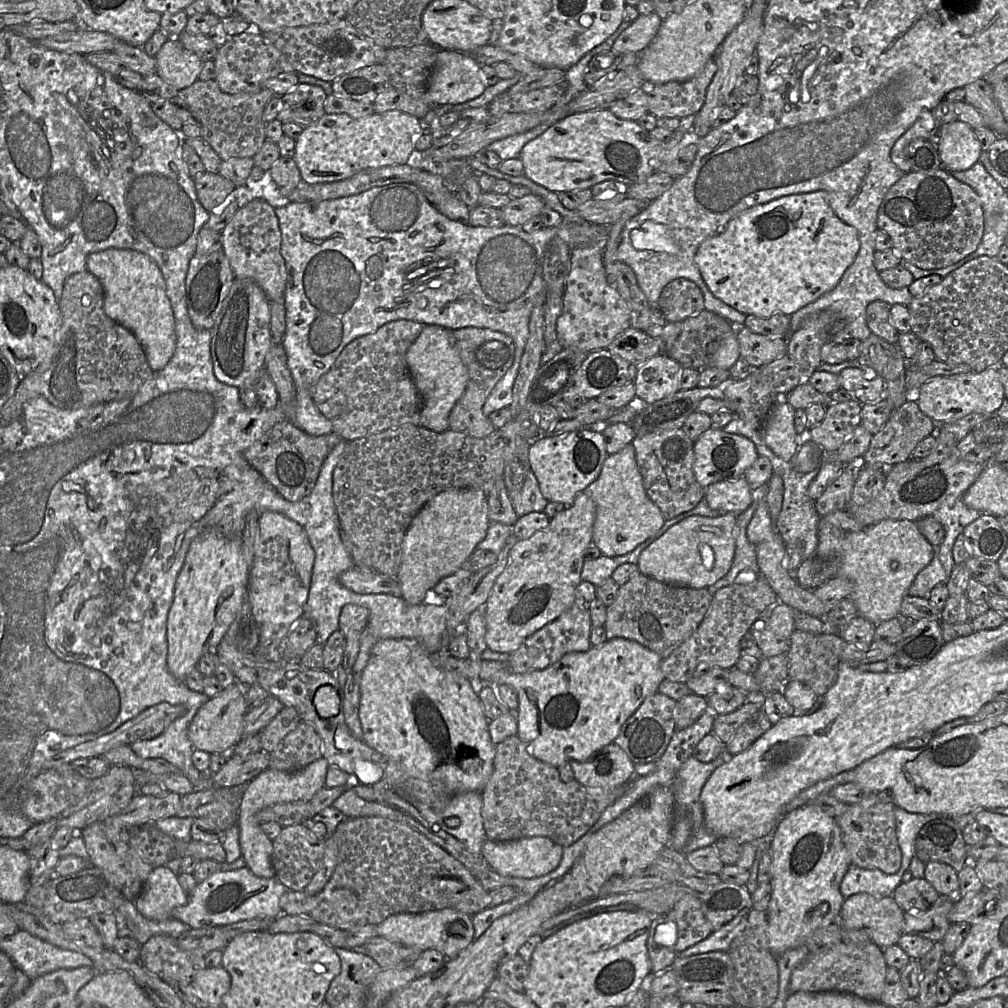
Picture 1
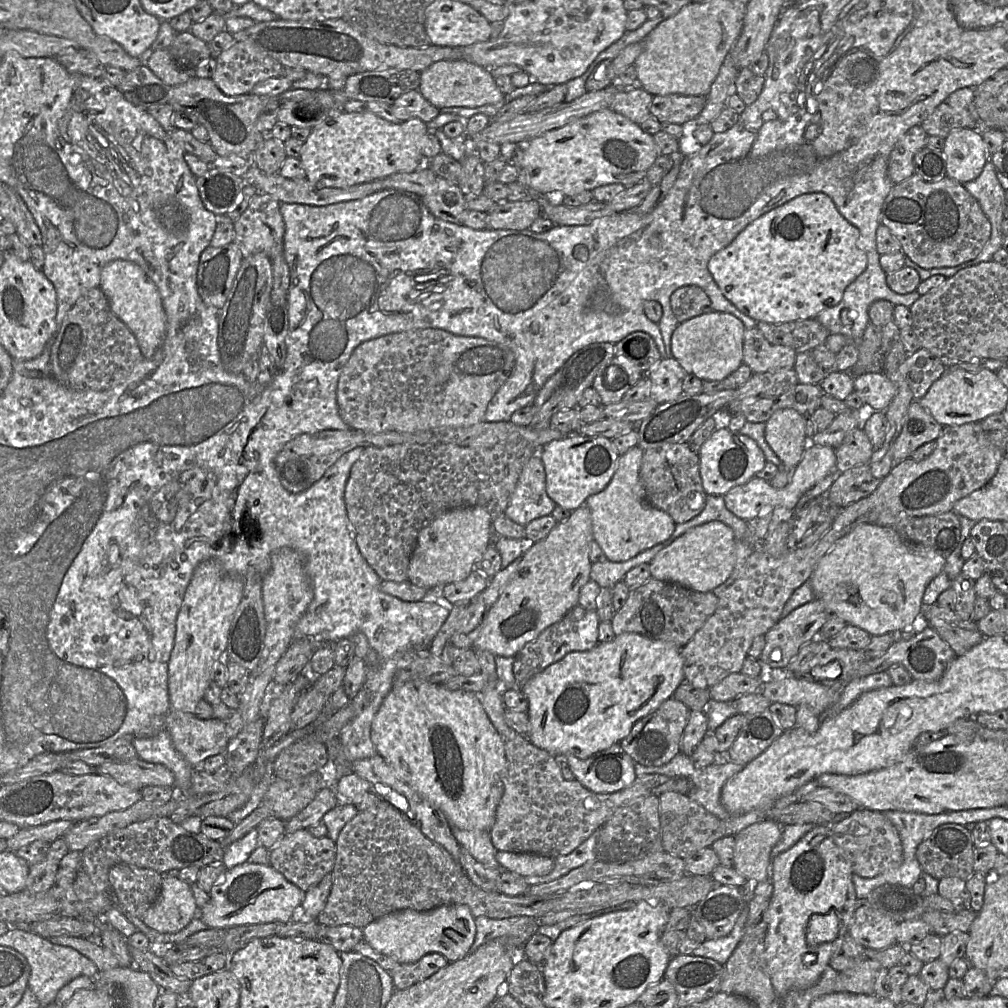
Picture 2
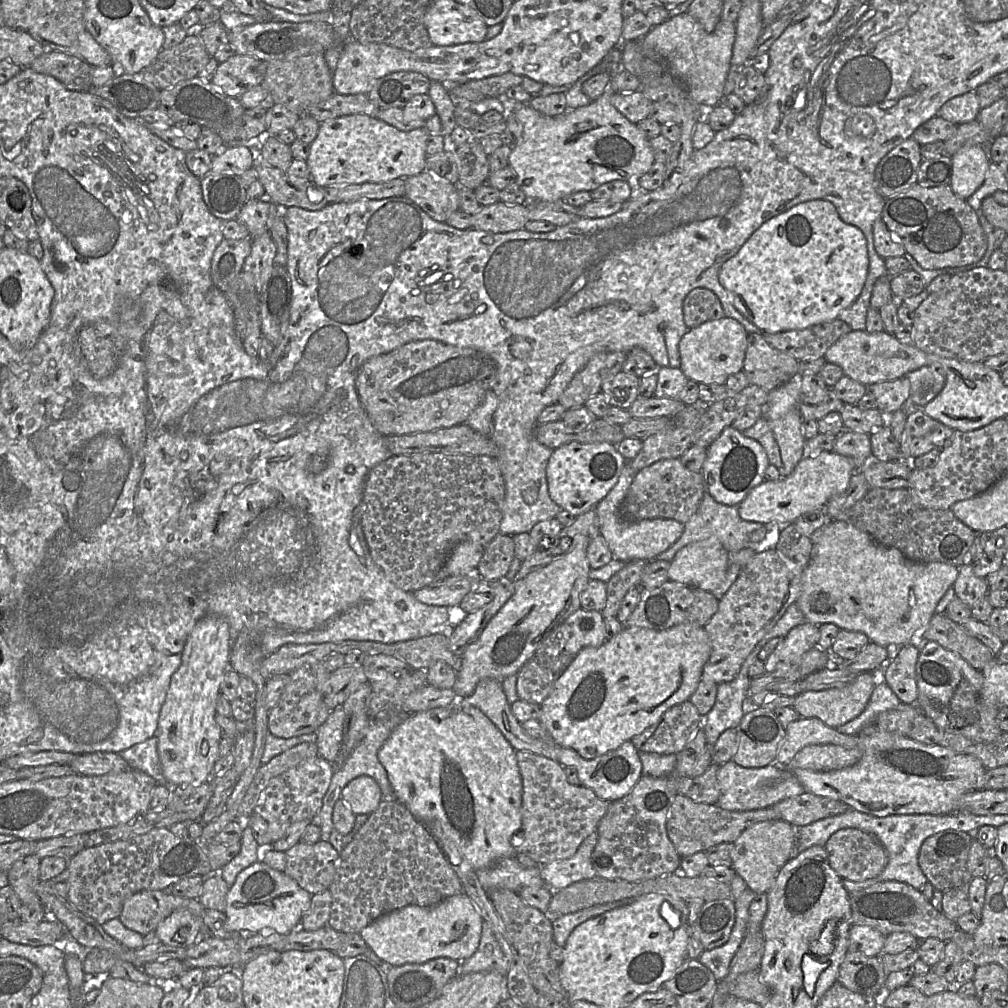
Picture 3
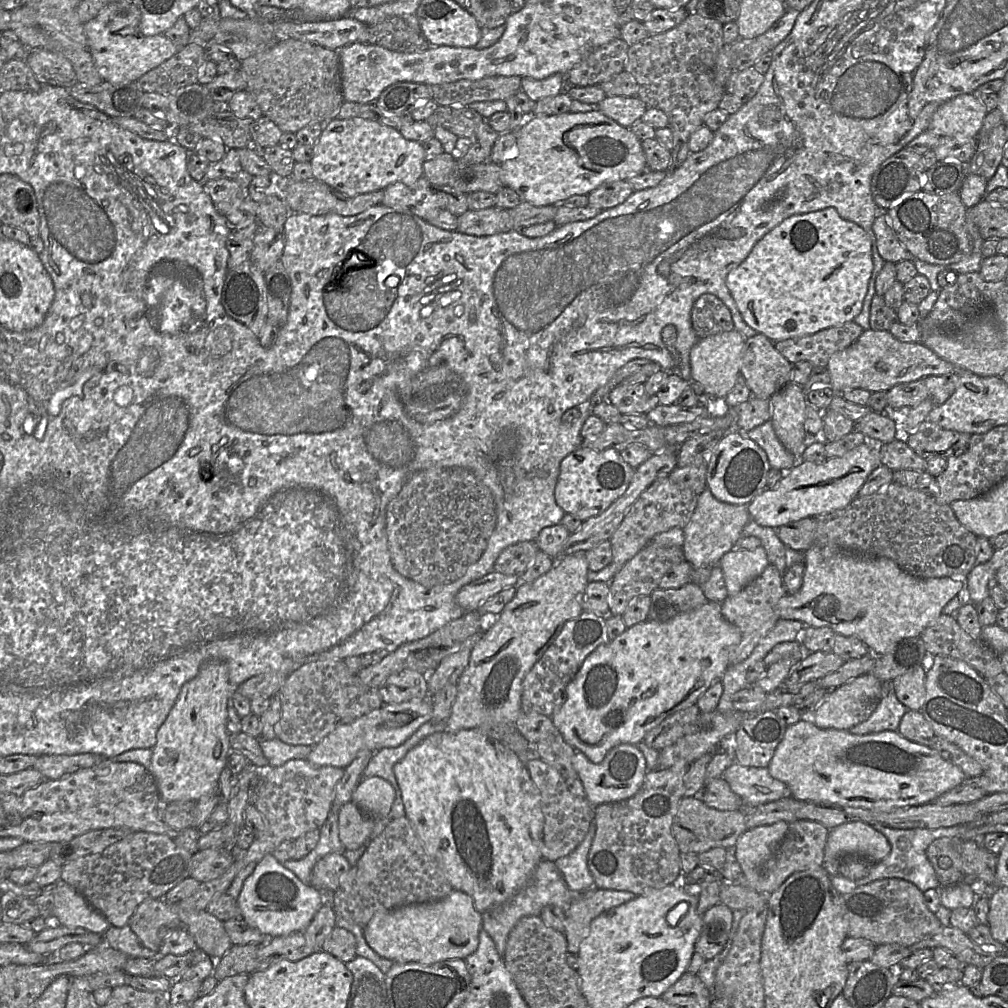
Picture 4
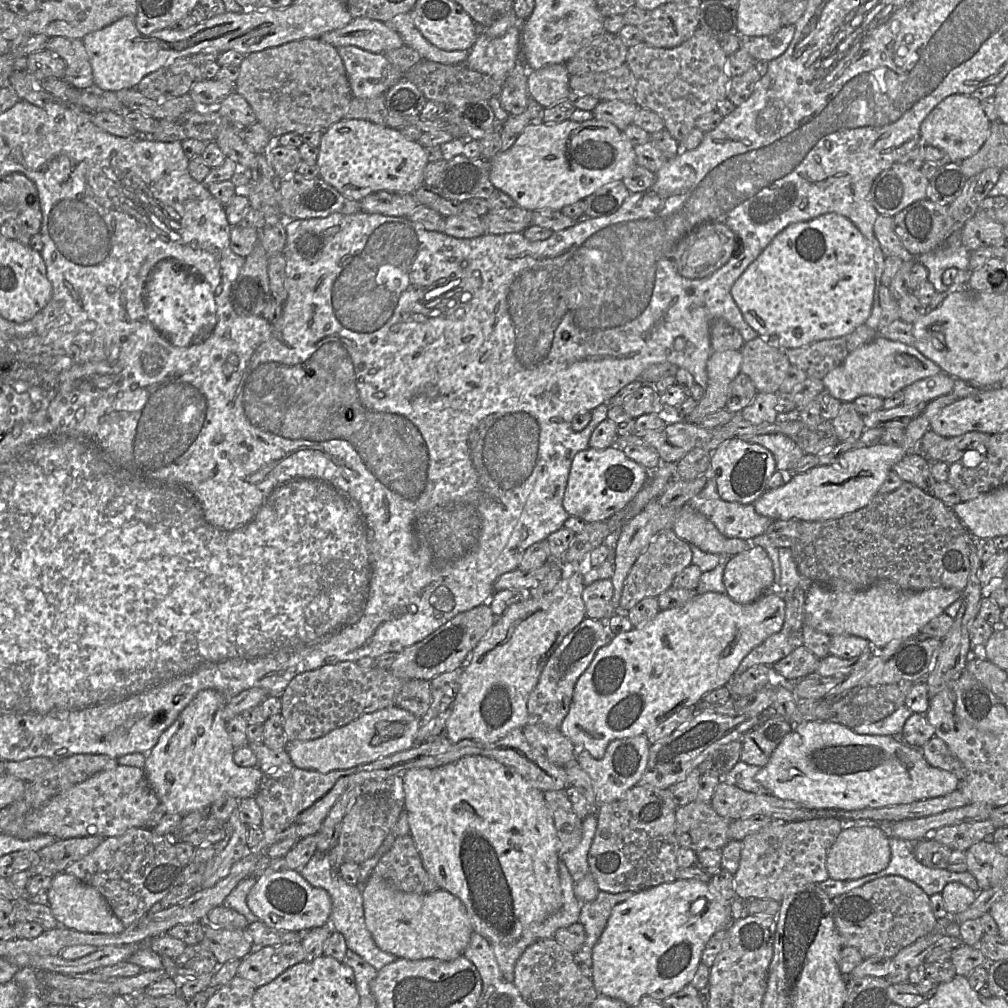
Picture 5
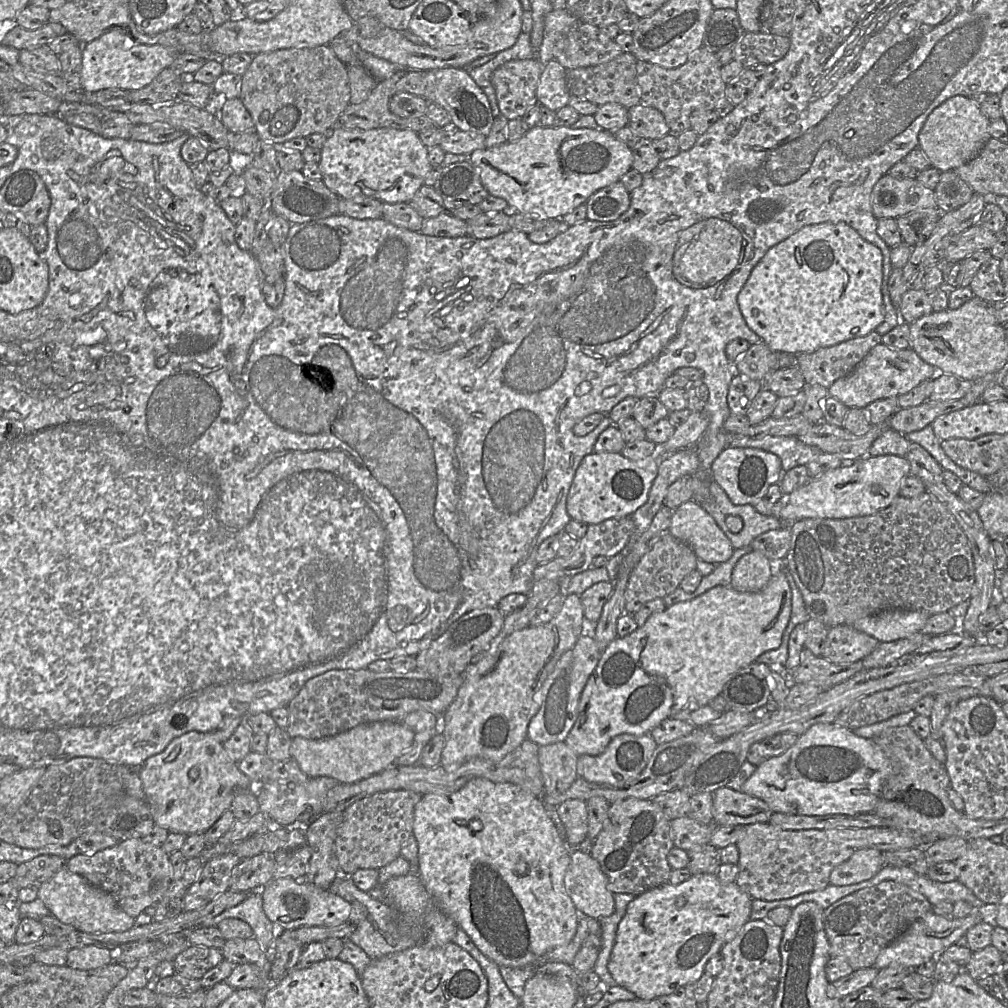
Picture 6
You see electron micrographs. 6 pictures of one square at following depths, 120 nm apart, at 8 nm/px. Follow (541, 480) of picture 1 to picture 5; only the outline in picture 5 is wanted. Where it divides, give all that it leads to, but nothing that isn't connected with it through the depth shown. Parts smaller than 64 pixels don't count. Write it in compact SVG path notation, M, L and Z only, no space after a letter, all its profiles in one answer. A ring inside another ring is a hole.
M620 446L604 449L588 447L574 456L563 497L563 507L570 516L581 518L586 523L604 521L626 507L648 482L650 472L626 457Z

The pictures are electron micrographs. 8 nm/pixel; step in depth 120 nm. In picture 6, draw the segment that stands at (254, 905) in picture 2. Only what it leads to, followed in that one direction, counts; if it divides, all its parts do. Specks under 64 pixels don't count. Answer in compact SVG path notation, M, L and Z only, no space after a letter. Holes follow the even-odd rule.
M273 879L262 888L263 910L280 931L301 926L336 926L349 922L351 905L340 896L305 880Z

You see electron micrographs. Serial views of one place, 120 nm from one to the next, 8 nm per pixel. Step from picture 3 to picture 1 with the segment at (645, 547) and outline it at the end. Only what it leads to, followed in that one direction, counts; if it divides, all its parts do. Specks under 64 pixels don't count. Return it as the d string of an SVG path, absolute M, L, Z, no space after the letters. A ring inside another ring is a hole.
M632 444L608 455L598 478L583 492L592 499L596 507L592 542L604 556L616 557L630 553L660 531L665 522L662 512L645 491Z

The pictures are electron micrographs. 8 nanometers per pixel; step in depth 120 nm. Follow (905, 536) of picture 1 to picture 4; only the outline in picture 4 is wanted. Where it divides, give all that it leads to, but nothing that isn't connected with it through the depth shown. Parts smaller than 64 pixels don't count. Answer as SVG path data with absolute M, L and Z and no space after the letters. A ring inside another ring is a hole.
M812 544L804 553L805 572L800 590L783 596L778 602L779 619L802 622L810 627L828 627L836 634L857 637L875 656L886 654L903 639L919 637L942 614L944 606L956 597L963 581L951 577L920 578L909 574L893 560L886 557L870 557L840 550L823 549Z

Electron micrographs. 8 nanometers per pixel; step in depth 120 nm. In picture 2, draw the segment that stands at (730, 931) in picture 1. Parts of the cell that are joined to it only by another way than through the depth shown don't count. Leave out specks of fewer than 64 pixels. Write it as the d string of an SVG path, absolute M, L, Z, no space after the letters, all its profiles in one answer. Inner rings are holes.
M748 902L739 915L732 931L721 938L706 940L692 952L692 956L705 957L725 965L730 955L742 940L745 924L748 918Z

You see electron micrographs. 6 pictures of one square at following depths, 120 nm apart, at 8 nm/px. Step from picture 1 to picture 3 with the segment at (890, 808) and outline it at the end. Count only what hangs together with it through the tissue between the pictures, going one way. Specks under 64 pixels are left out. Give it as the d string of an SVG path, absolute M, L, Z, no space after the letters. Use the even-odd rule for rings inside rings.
M843 828L833 833L825 850L831 868L842 879L855 882L875 878L888 863L884 846L857 828Z

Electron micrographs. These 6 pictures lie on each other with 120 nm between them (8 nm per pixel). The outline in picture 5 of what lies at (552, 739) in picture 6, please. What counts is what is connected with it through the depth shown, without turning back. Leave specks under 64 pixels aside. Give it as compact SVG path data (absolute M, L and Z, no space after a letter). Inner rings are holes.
M588 617L568 633L547 660L539 680L529 695L527 702L528 724L540 724L559 728L566 717L573 697L574 687L579 677L587 669L596 652L611 641L607 622Z

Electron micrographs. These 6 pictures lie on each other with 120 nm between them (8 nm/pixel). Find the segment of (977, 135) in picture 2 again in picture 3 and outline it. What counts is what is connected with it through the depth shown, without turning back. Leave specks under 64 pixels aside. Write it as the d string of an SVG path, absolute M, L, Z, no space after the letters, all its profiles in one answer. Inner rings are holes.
M981 145L963 146L954 155L950 186L962 199L968 199L984 182L991 163L988 151Z

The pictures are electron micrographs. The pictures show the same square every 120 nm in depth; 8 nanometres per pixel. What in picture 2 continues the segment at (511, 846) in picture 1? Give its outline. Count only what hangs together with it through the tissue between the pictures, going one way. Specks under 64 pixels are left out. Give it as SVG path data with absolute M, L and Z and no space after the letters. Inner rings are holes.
M497 851L500 867L520 876L544 876L554 868L555 858L533 853Z

